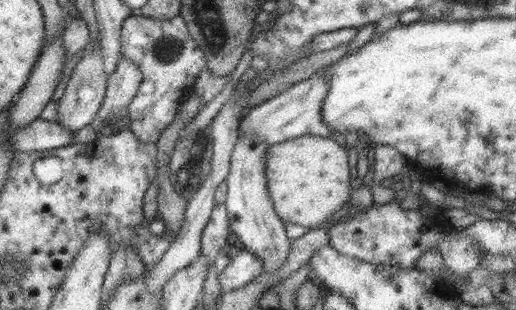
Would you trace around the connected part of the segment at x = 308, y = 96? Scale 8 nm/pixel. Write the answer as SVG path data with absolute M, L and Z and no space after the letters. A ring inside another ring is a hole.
M325 65L308 79L299 81L277 96L268 98L261 104L250 107L245 118L238 124L237 128L239 132L237 135L239 137L249 135L249 137L253 137L256 141L263 141L270 146L306 134L325 138L331 136L330 131L325 126L319 114L323 97L327 92L325 71L328 66L331 65Z

